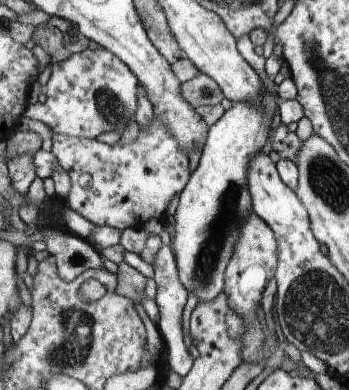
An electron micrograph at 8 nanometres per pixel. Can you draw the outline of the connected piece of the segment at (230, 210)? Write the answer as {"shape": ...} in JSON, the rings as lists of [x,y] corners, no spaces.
{"shape":[[[266,89],[266,98],[262,102],[236,102],[210,127],[208,140],[204,146],[197,169],[186,188],[178,197],[173,213],[175,215],[175,236],[173,246],[177,260],[179,276],[190,294],[195,294],[199,302],[212,302],[225,290],[225,272],[234,250],[238,245],[238,232],[244,226],[246,216],[252,209],[249,193],[248,168],[250,158],[257,154],[270,134],[274,123],[273,116],[278,98]]]}

